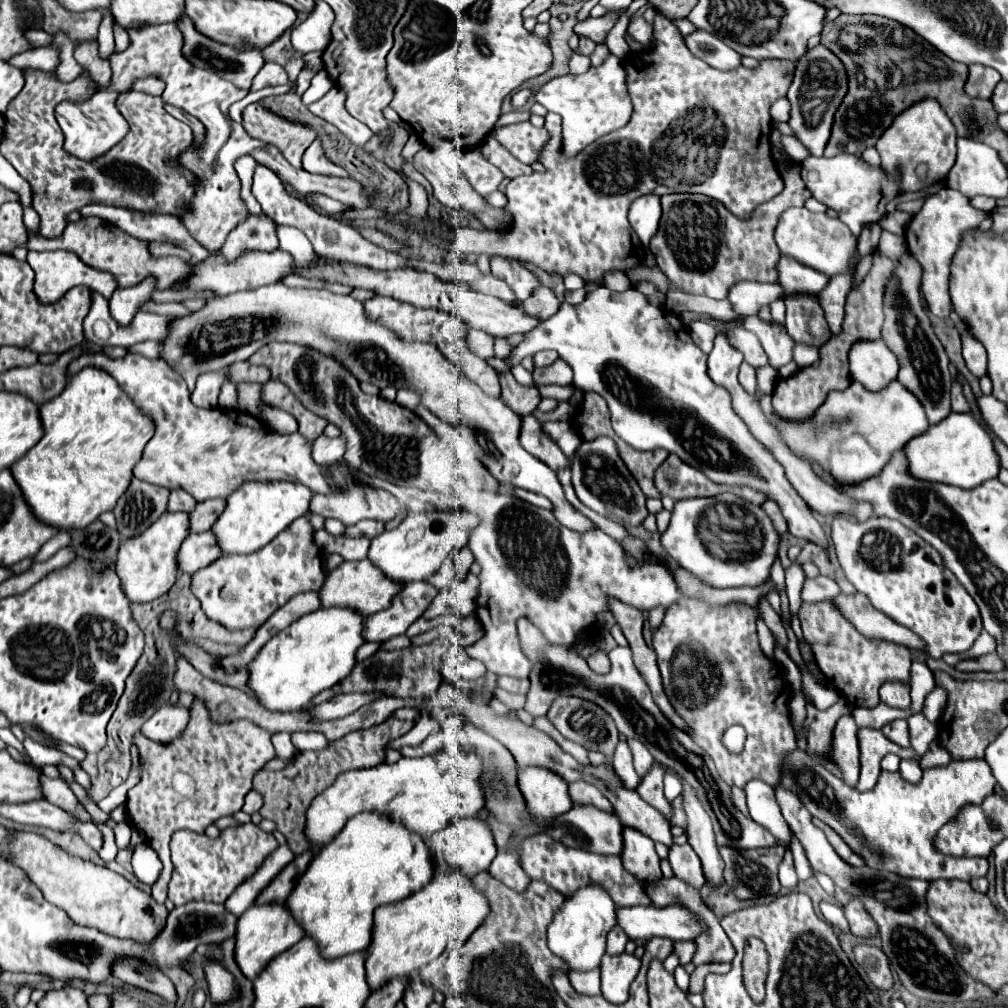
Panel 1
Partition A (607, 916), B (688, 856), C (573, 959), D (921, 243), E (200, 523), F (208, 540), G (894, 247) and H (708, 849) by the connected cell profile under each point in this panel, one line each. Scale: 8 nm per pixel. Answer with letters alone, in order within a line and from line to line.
A C
B
D
E
F
G
H

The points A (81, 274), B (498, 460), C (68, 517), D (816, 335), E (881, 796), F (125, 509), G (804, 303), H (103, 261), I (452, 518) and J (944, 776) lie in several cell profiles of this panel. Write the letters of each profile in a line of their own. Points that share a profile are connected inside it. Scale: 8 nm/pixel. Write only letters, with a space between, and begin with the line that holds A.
A
B
C
D G
E J
F
H
I

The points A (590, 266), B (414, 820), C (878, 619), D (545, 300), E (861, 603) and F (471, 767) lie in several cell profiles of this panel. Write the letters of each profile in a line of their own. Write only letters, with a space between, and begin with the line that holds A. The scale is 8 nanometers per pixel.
A
B F
C E
D

